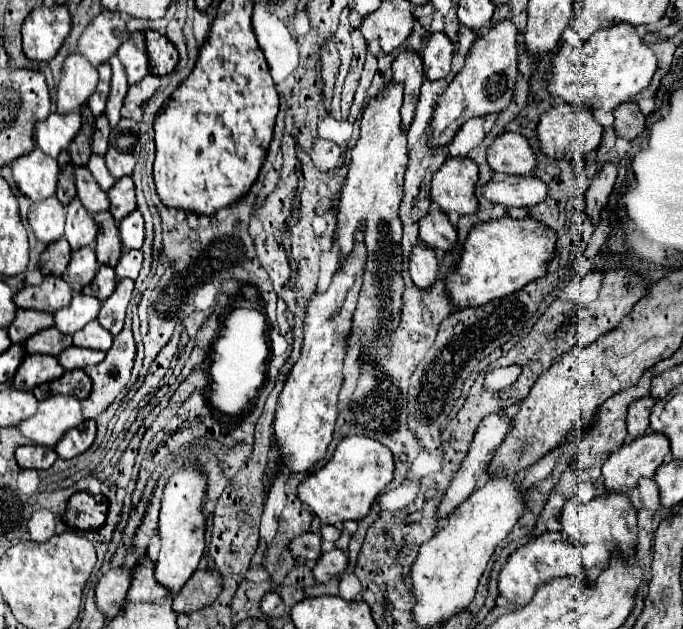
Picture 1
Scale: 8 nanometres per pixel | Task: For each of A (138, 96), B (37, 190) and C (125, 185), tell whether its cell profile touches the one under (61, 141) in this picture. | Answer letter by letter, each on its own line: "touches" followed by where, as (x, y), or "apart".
A: apart
B: touches (45, 153)
C: apart

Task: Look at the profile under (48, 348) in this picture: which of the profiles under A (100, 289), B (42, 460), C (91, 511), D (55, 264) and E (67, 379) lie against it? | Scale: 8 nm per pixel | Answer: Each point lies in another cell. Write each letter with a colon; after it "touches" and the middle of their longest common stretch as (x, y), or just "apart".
A: apart
B: apart
C: apart
D: apart
E: apart

